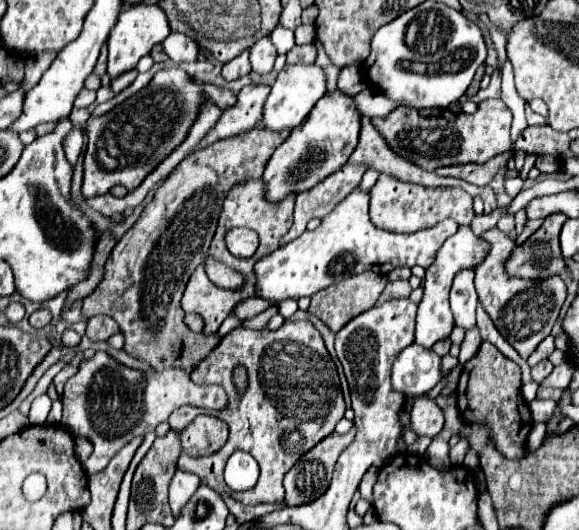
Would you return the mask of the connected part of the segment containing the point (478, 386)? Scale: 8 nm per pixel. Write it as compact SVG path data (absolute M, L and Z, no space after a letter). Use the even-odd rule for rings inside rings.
M483 342L479 352L463 366L457 400L461 418L465 422L487 422L491 426L495 447L501 450L505 458L519 460L525 456L525 442L533 422L529 406L521 396L521 370L493 344Z

